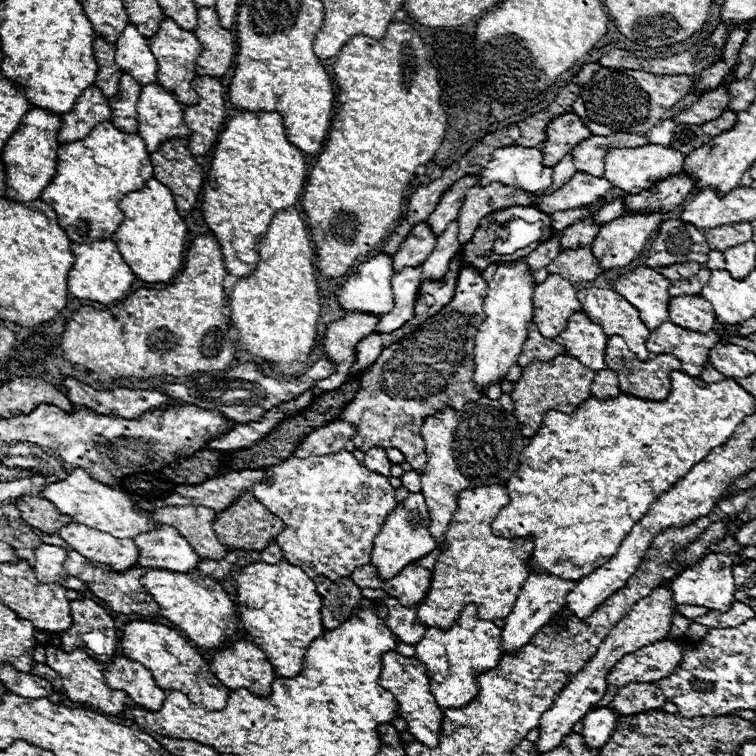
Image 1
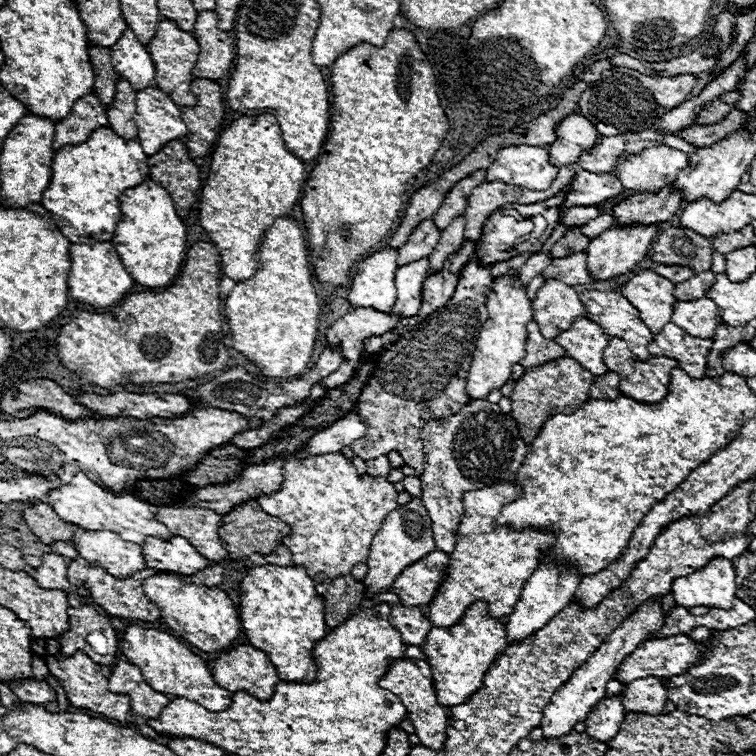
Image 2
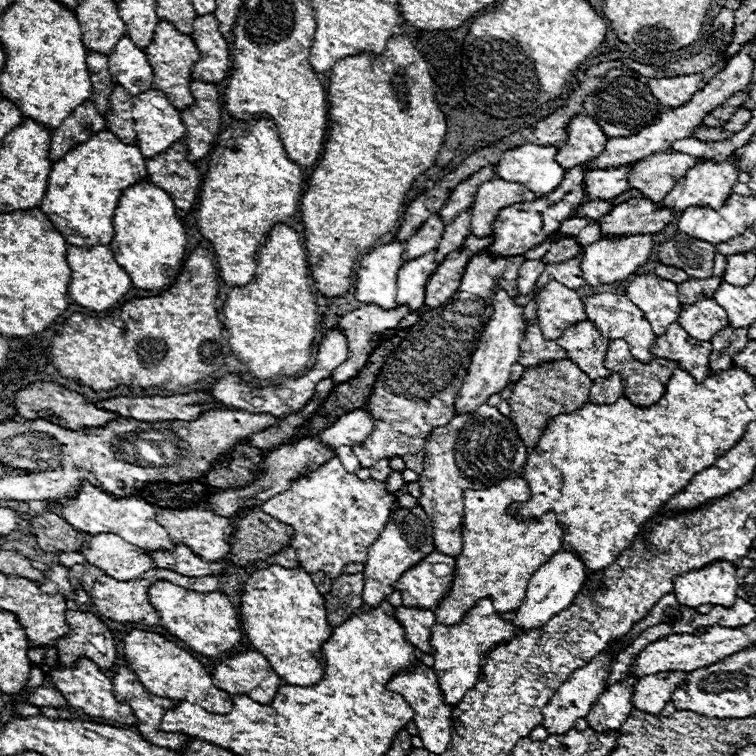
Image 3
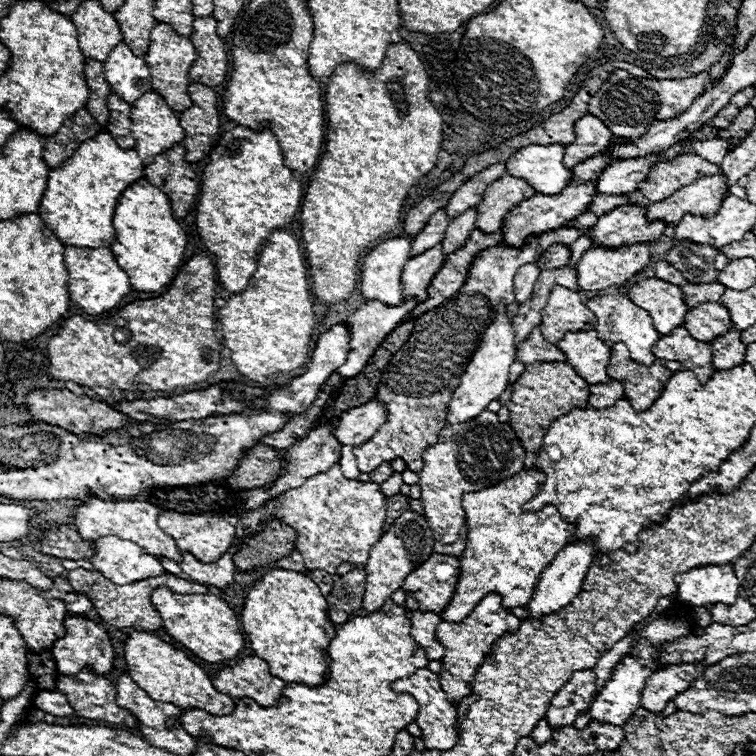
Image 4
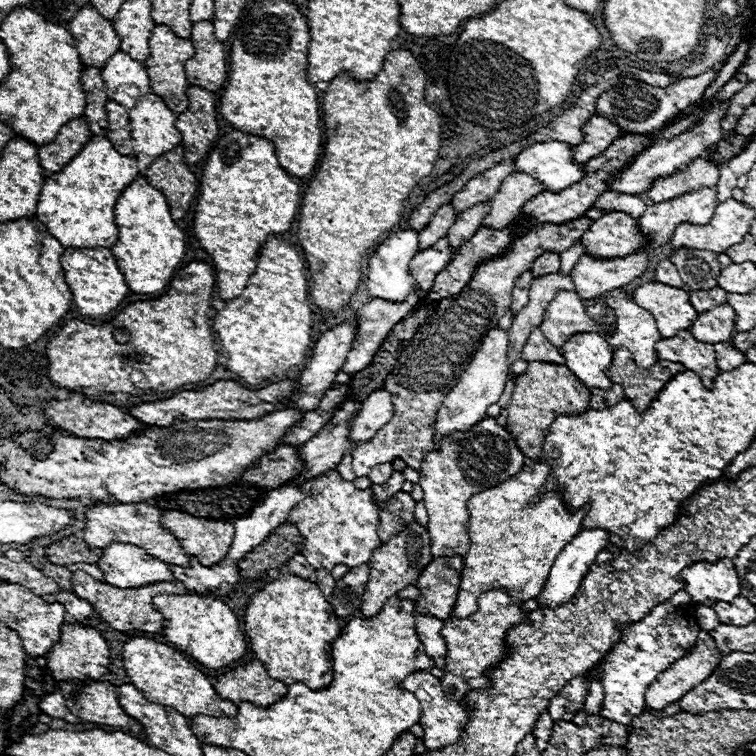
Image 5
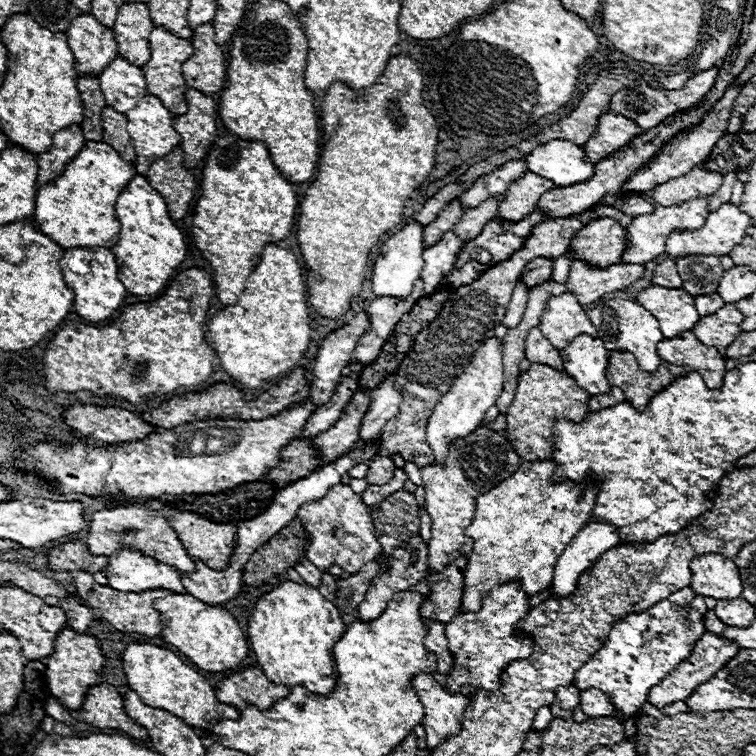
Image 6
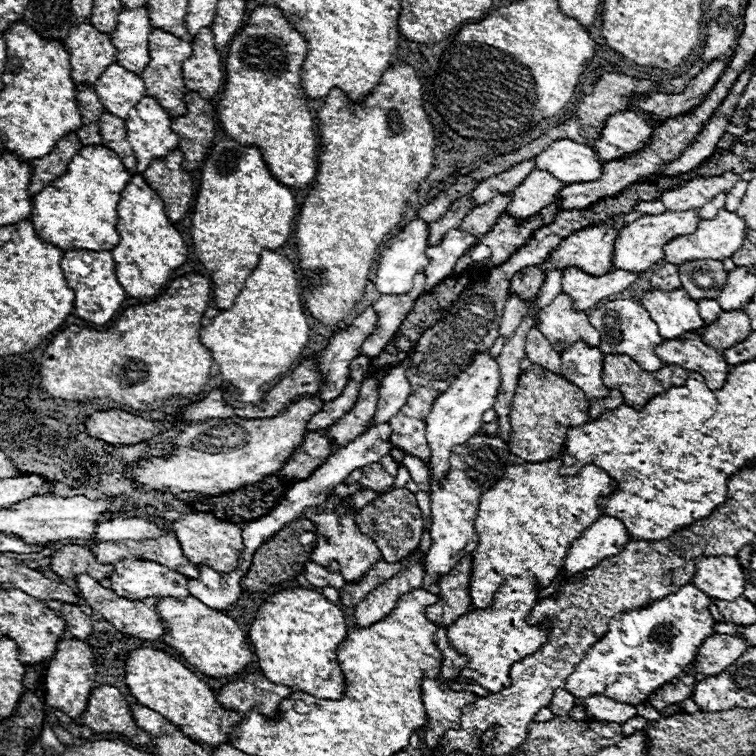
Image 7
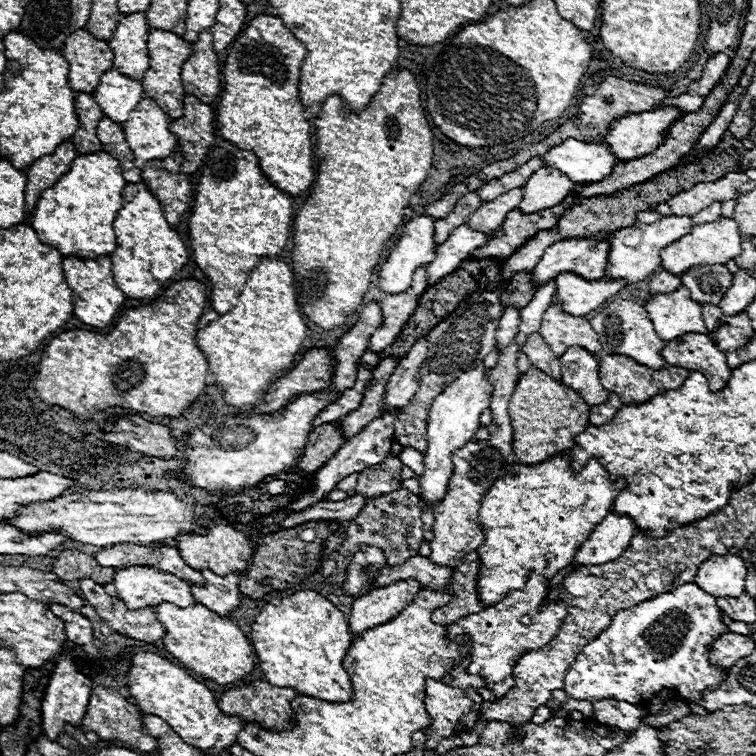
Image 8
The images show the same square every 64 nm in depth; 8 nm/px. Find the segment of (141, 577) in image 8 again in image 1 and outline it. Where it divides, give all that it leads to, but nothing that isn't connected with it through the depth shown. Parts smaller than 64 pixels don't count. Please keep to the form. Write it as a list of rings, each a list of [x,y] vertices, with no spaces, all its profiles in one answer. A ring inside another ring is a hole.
[[[66,524],[60,528],[60,538],[76,552],[86,556],[92,562],[108,564],[116,572],[124,572],[138,562],[138,548],[134,540],[114,538],[106,532],[96,532],[82,524]]]

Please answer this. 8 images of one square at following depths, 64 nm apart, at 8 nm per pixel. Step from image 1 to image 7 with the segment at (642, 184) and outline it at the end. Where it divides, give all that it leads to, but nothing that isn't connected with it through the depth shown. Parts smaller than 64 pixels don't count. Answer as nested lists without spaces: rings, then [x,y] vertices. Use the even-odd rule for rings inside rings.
[[[726,172],[726,176],[710,176],[710,178],[694,176],[692,180],[680,184],[674,190],[664,190],[660,194],[660,202],[668,210],[674,210],[674,212],[688,210],[688,208],[702,208],[718,192],[722,192],[722,190],[730,192],[738,180],[740,180],[740,176],[732,174],[732,172]]]

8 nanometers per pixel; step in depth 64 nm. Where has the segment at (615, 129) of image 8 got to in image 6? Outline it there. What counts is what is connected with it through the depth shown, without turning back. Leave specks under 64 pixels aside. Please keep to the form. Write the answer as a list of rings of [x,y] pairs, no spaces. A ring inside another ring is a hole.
[[[602,114],[598,118],[594,136],[586,142],[586,146],[582,146],[582,150],[586,152],[586,160],[600,162],[608,154],[620,150],[626,140],[630,142],[632,136],[638,134],[642,134],[642,130],[632,120],[626,120],[624,116],[616,114]]]

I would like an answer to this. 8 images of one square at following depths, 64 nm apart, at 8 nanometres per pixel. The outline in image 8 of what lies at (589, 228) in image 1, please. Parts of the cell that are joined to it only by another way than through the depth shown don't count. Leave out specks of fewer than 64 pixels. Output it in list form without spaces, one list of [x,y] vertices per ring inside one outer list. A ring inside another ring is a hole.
[[[518,272],[512,276],[506,290],[502,292],[502,304],[514,304],[516,308],[524,308],[534,298],[534,292],[536,284],[532,280],[532,272]]]

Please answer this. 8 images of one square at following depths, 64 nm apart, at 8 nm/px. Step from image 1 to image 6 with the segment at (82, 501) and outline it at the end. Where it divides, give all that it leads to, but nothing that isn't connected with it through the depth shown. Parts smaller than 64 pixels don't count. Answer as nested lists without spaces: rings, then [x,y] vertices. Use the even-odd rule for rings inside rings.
[[[116,506],[116,508],[104,508],[104,510],[98,510],[92,514],[92,520],[90,520],[90,530],[86,534],[86,546],[88,550],[94,554],[94,556],[110,556],[116,548],[134,548],[134,550],[142,550],[146,556],[152,556],[156,558],[158,562],[162,564],[168,564],[168,566],[174,566],[176,570],[180,572],[194,572],[194,562],[192,558],[186,554],[184,546],[180,544],[176,532],[166,524],[166,518],[162,516],[162,512],[158,510],[148,510],[144,506]]]

